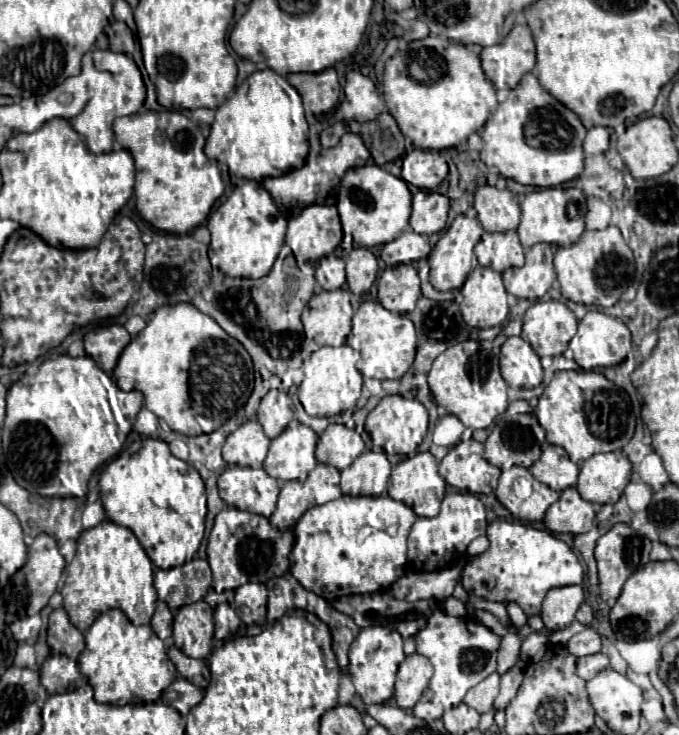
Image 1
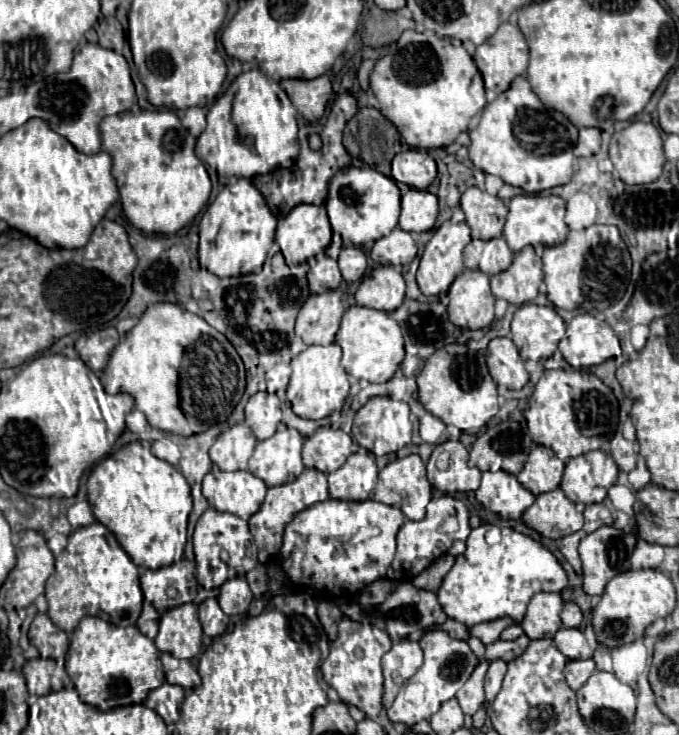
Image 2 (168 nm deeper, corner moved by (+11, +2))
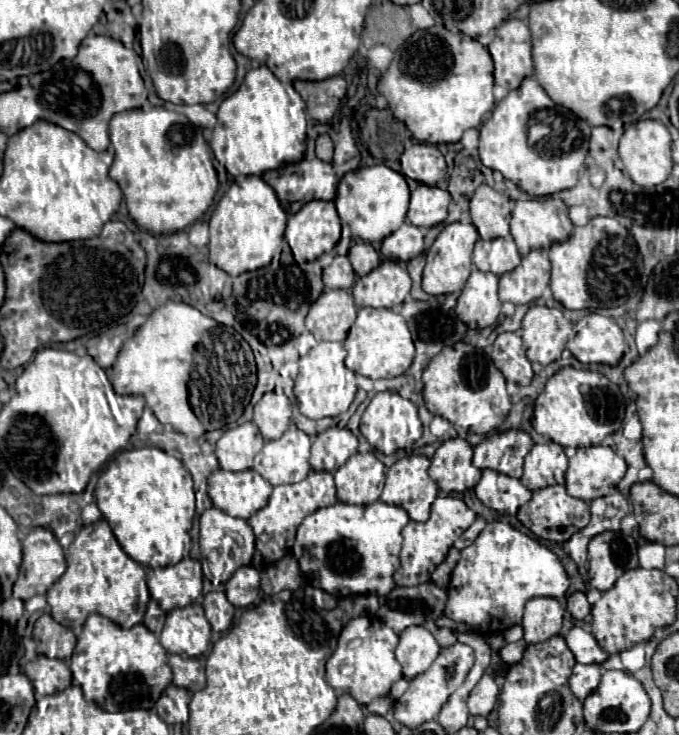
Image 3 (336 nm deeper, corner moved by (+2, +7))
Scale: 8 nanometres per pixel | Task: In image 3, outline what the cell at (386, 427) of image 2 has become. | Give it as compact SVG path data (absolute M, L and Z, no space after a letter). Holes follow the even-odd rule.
M378 392L362 414L360 432L378 452L394 454L400 448L412 446L422 436L422 422L418 418L416 406L410 400L398 396L396 392Z

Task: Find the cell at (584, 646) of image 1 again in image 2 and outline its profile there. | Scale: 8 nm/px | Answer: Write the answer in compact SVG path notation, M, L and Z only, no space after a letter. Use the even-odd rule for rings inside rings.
M561 627L555 633L553 643L569 659L589 659L589 657L593 657L593 649L579 629Z

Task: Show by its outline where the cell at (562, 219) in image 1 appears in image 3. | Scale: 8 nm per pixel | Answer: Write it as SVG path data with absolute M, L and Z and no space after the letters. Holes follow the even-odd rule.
M534 198L518 200L512 210L510 232L518 246L520 256L526 256L530 250L548 250L554 242L564 242L572 234L572 222L568 218L568 208L558 198Z

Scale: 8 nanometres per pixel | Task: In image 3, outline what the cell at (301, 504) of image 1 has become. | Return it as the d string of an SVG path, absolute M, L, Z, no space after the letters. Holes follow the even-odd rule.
M312 470L298 484L274 486L268 504L248 518L248 524L252 526L254 536L256 536L256 554L262 558L264 564L278 562L280 558L290 554L294 538L296 538L296 528L300 526L300 522L314 510L330 506L334 502L336 502L336 486L334 486L334 478L330 472Z

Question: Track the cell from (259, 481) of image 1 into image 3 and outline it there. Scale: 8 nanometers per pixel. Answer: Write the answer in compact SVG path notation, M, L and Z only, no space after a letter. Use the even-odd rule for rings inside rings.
M216 470L208 482L212 504L234 518L250 518L270 498L272 486L254 470Z

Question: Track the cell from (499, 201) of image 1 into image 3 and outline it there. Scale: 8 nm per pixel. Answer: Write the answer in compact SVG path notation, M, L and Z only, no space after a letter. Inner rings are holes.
M480 184L470 200L470 218L472 218L472 224L476 226L479 236L482 236L482 240L494 240L494 238L502 238L502 236L508 236L510 234L510 212L512 212L512 202L506 194L490 188L488 184Z

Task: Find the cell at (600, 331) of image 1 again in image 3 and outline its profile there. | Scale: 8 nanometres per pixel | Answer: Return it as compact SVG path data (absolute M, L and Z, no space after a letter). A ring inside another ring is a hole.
M586 314L574 324L576 336L568 342L568 350L582 364L616 366L628 350L620 326L606 316Z

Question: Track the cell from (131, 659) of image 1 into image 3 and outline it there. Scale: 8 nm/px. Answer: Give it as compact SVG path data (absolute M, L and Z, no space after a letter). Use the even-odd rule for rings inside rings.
M90 614L86 620L70 660L70 670L74 684L82 688L84 698L108 712L136 708L152 710L164 688L172 682L168 652L144 624L126 630L100 614Z

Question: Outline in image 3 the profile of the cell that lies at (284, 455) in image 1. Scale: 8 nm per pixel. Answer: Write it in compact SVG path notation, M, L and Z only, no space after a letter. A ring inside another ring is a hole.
M290 424L282 438L270 440L254 458L254 470L272 486L294 484L310 472L310 438Z

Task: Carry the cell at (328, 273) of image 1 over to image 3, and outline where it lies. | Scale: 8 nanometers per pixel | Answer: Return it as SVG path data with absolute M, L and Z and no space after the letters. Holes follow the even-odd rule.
M336 256L334 262L328 268L324 268L324 286L326 288L350 290L354 280L356 280L356 274L346 256Z

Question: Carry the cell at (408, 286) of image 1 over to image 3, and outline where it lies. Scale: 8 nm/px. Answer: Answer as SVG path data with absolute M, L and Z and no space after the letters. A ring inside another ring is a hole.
M384 260L370 274L356 280L352 296L358 308L394 308L404 302L412 286L408 272L394 260Z

